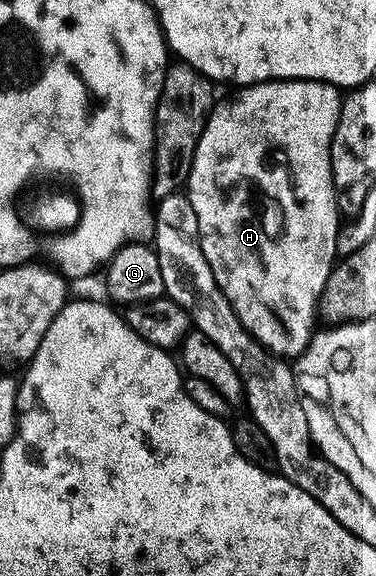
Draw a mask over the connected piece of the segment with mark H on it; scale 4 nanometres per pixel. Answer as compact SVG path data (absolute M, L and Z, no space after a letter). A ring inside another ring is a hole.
M259 81L256 85L238 88L234 93L237 94L230 101L218 100L209 113L207 127L203 127L203 135L199 135L199 143L195 147L195 159L191 163L191 175L187 182L187 196L199 219L203 259L207 259L211 275L215 275L215 283L219 283L223 295L227 295L238 319L250 335L262 345L289 345L288 356L296 359L309 345L309 339L315 332L313 317L315 321L325 284L333 274L335 258L338 256L338 194L333 183L330 149L336 125L340 121L343 93L338 86L326 81Z

